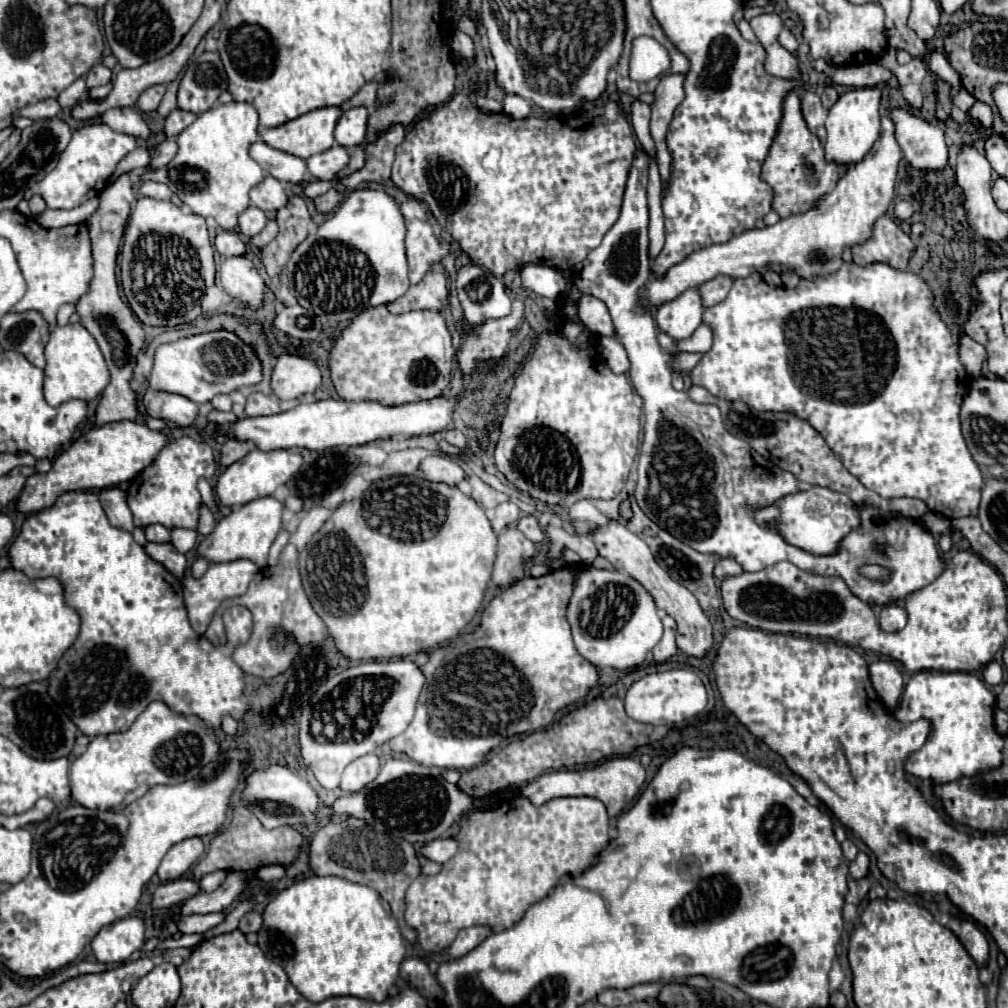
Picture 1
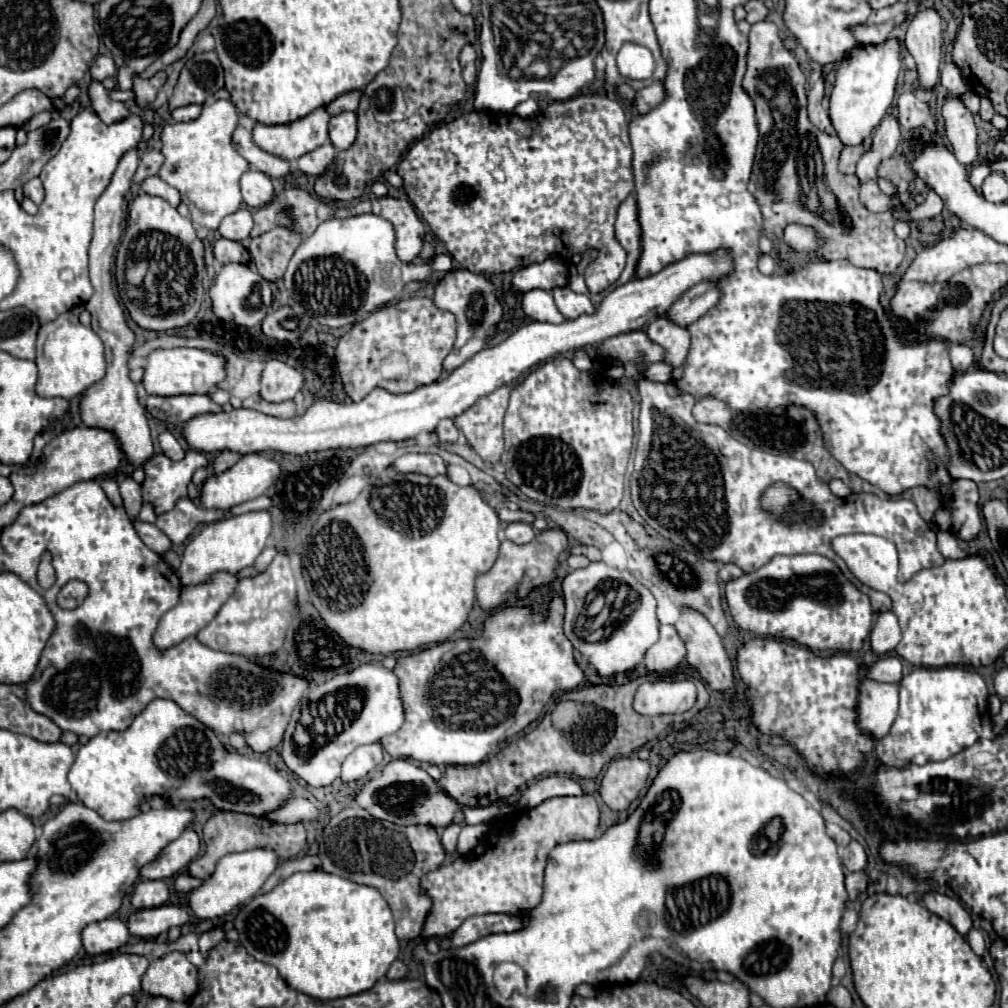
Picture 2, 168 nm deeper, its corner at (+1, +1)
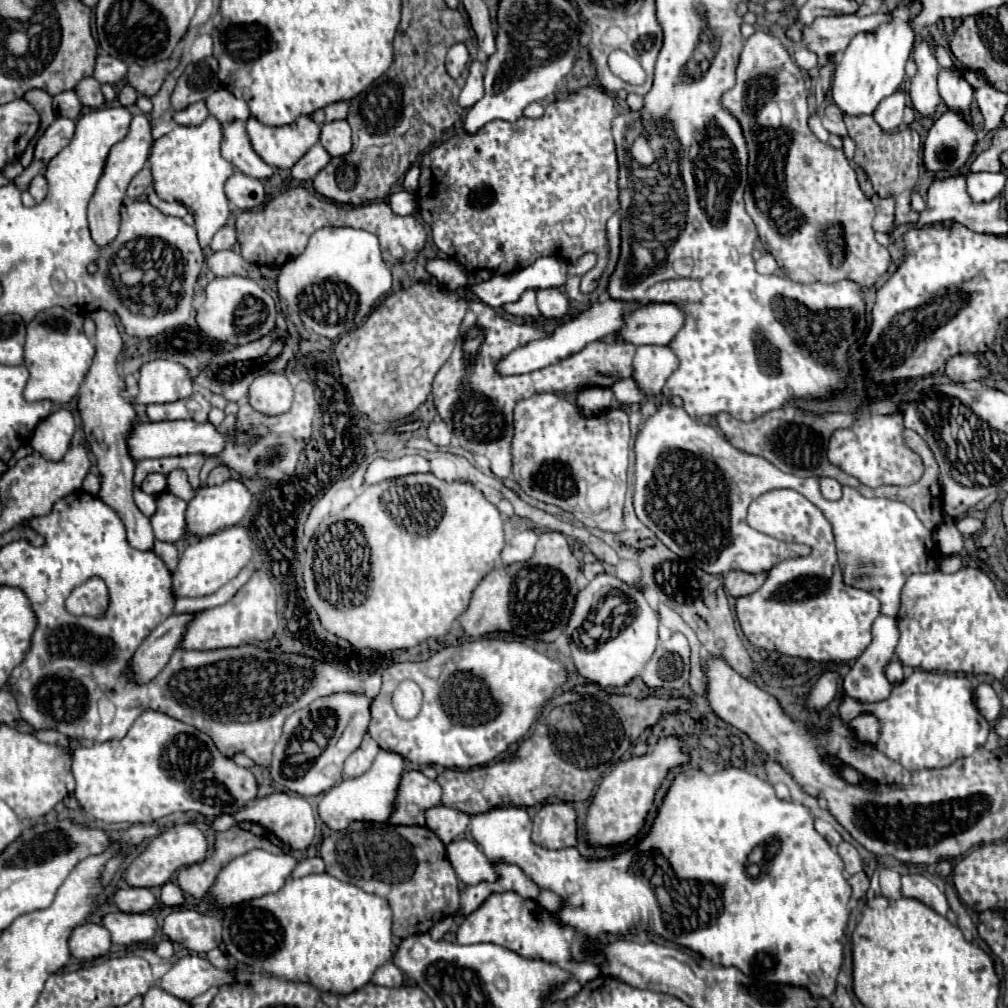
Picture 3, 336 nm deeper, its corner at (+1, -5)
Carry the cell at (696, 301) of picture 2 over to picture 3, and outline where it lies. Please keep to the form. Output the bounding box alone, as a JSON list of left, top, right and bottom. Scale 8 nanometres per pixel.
[620,302,684,346]

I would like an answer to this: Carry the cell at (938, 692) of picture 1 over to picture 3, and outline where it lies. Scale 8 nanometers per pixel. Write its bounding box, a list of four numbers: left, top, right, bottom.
[840,670,990,770]

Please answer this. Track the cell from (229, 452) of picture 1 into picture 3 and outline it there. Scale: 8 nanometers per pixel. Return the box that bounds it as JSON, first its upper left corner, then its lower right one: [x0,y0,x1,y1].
[208,466,232,486]

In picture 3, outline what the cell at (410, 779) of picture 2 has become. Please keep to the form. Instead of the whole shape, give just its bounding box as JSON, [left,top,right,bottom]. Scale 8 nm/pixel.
[388,770,440,826]

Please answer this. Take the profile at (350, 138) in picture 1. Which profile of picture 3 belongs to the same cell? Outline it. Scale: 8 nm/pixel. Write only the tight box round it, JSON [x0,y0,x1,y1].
[320,120,352,156]

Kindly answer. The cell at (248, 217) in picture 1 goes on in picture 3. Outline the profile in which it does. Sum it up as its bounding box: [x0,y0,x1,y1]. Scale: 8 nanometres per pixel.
[210,224,238,252]

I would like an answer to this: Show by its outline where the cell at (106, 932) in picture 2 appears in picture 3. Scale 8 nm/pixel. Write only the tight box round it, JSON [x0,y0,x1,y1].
[70,924,112,960]

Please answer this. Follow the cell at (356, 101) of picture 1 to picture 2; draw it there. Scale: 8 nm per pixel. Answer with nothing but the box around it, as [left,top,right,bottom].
[326,90,360,116]

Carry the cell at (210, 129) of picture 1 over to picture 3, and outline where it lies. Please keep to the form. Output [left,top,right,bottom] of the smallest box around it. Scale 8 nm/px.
[150,116,234,246]

